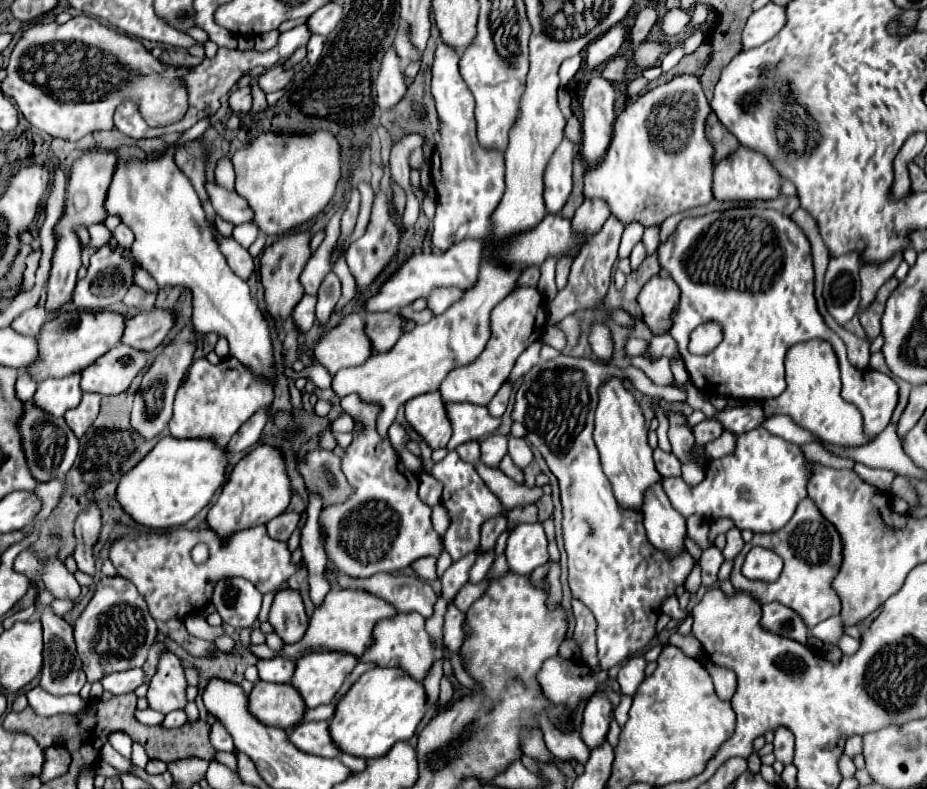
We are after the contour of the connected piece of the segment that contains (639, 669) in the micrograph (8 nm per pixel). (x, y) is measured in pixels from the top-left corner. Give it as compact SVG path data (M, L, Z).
M631 657L617 673L617 681L621 685L621 693L625 695L635 695L637 687L643 681L643 671L645 671L645 659L643 657Z

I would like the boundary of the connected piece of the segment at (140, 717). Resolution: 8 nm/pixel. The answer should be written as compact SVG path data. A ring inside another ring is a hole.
M147 709L147 711L137 711L135 717L137 717L137 721L141 721L143 725L159 725L159 723L163 723L165 716L159 715L159 713L153 711L153 709Z

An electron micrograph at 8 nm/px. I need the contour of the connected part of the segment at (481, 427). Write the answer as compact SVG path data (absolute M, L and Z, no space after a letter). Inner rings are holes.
M445 403L447 417L453 425L453 437L449 439L447 449L453 451L457 445L471 441L471 439L483 439L485 435L495 433L499 427L499 419L491 417L487 407L483 405L469 405L469 403Z

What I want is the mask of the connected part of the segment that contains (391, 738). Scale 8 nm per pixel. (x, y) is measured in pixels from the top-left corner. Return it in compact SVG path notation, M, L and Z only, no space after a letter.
M375 667L363 673L351 689L337 701L329 721L329 735L341 753L373 759L383 757L397 741L409 741L427 711L423 685L413 681L403 669Z

